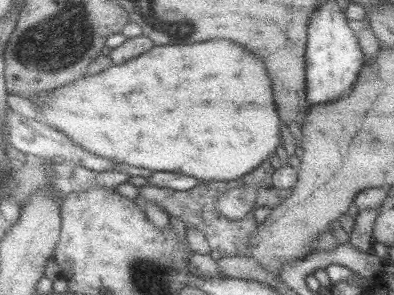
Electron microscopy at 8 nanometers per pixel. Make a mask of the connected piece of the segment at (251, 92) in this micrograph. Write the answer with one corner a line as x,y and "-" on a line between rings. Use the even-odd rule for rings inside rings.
212,40
212,42
196,42
192,46
178,45
156,45
152,50
127,60
124,64
112,65
110,68
96,73
96,76
86,76
80,78
72,84
66,84
62,88
49,90
48,100
39,109
37,116
39,120
46,122
48,125
61,130
66,136
70,136
76,144
80,144
84,150
104,156
116,162
126,162
130,166
140,166
150,171
177,172
198,178
202,181
232,181
238,180
244,174
250,174
256,170
276,148
282,138
280,138
280,120
277,106
275,103
273,84
270,80
265,64
262,64
254,54
246,52
242,46
226,40

